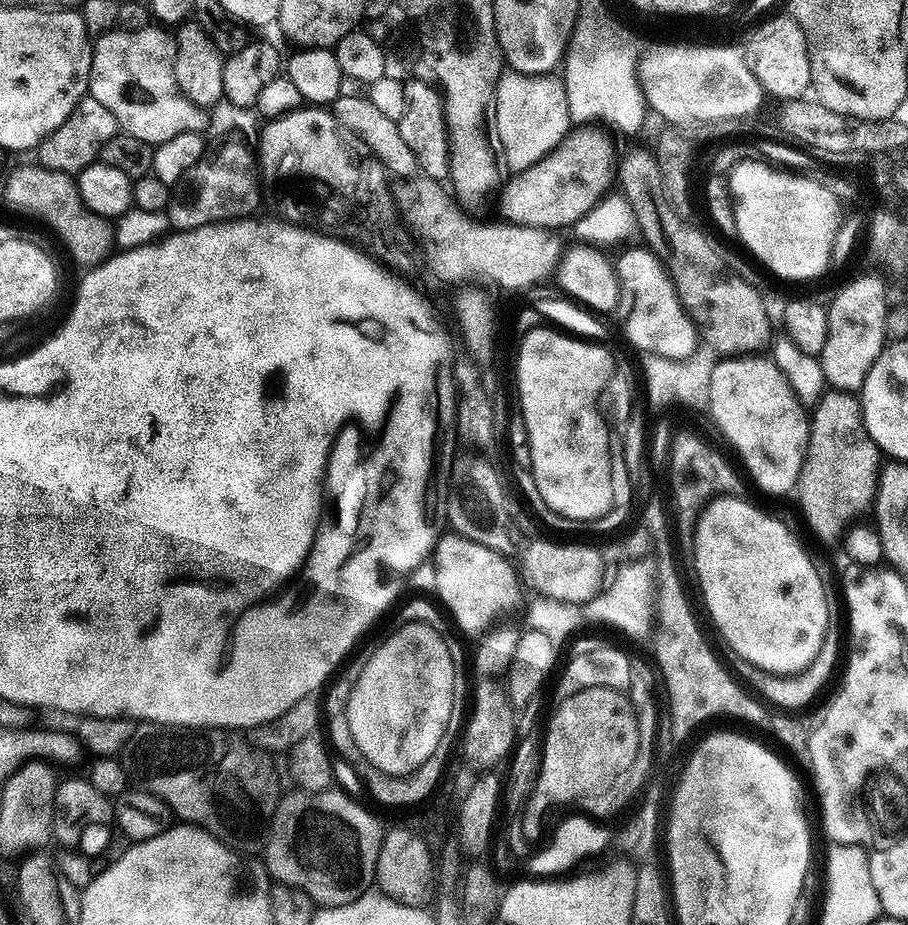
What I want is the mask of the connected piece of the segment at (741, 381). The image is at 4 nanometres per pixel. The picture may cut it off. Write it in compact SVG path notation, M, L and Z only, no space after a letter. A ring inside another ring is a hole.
M749 354L739 358L724 358L717 362L710 376L707 411L712 414L713 422L720 427L721 434L732 443L732 448L740 455L745 470L752 475L753 482L762 491L780 496L783 492L791 493L795 489L796 479L802 470L804 452L808 449L810 420L806 415L805 405L797 400L772 359L760 354Z

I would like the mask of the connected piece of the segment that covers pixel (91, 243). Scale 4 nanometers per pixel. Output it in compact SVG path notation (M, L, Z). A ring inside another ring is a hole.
M39 163L24 164L8 178L4 196L20 212L28 216L37 216L44 224L56 231L64 248L81 264L81 269L91 270L97 264L103 264L114 252L114 224L107 216L94 214L82 202L75 179L67 172L52 172L40 167Z

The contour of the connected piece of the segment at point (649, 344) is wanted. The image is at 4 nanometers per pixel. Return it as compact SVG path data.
M639 247L628 249L614 260L616 278L620 281L620 287L626 300L628 296L628 317L624 320L624 336L637 348L637 353L651 352L654 355L661 355L662 358L686 361L698 347L696 325L680 305L676 287L668 276L668 269L647 247Z

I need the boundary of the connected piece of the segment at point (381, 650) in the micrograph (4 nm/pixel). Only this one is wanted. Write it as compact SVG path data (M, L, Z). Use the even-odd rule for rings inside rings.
M422 624L402 625L392 630L392 633L372 653L367 653L362 666L362 674L358 674L358 682L354 682L352 692L348 696L348 725L350 726L350 734L354 734L354 742L358 746L358 750L375 768L391 776L406 776L418 766L422 766L422 762L426 762L426 758L430 758L430 754L434 754L434 750L438 750L438 742L441 741L442 734L447 728L454 689L454 672L458 664L457 661L452 661L452 652L448 649L448 644L442 636L439 631Z

